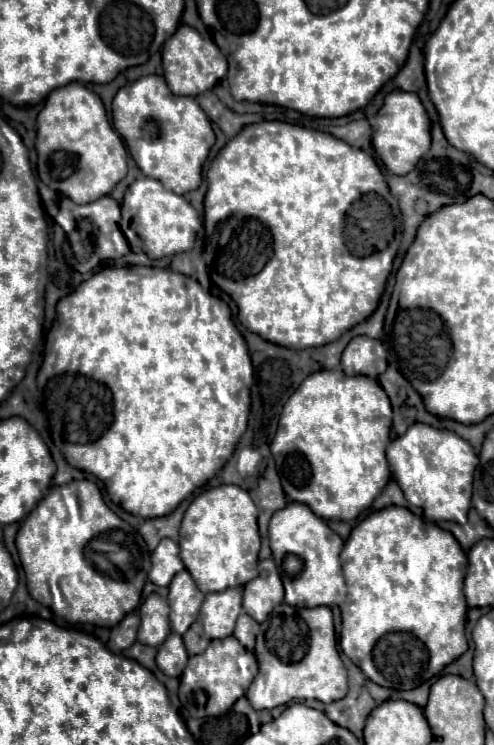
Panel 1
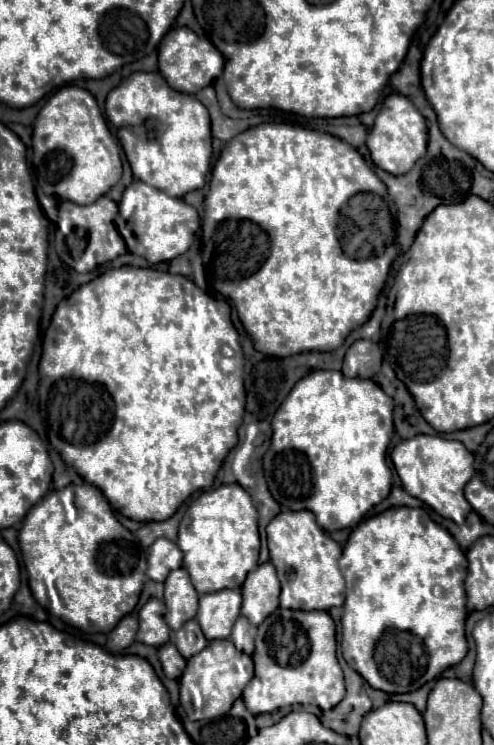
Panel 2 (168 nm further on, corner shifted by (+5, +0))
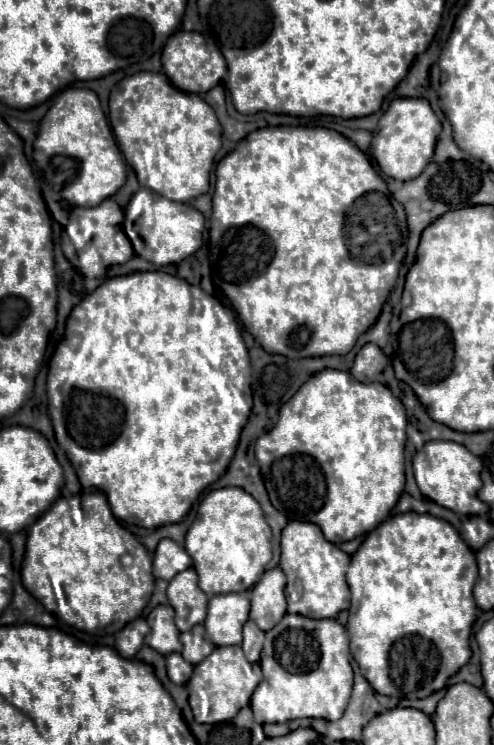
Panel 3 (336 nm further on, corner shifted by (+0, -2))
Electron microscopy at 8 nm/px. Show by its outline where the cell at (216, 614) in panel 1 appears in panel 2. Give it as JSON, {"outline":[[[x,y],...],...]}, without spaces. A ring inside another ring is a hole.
{"outline":[[[219,590],[199,598],[197,622],[207,640],[229,638],[241,610],[241,592]]]}

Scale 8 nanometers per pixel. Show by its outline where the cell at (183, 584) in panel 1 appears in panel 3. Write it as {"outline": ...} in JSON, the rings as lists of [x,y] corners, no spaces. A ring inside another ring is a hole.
{"outline":[[[194,568],[176,574],[168,584],[168,604],[176,612],[176,626],[180,632],[202,624],[206,618],[208,596],[200,592]]]}

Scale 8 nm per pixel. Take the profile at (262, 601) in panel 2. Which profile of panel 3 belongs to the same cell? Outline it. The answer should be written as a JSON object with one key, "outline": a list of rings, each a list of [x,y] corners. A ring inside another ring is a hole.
{"outline":[[[272,568],[266,570],[252,588],[250,620],[254,620],[256,626],[264,632],[268,628],[274,628],[286,614],[284,586],[286,586],[284,572],[280,568]]]}

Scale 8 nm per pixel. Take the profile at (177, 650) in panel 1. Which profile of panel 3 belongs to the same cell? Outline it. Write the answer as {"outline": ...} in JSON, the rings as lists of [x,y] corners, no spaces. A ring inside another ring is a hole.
{"outline":[[[178,652],[166,656],[167,675],[174,684],[186,684],[192,674],[192,664],[186,662]]]}

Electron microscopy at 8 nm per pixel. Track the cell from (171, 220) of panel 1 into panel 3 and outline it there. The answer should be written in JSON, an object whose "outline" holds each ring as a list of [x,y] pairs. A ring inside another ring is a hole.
{"outline":[[[140,188],[132,196],[132,200],[126,206],[128,220],[134,224],[134,228],[136,228],[136,220],[138,220],[138,236],[152,250],[150,262],[154,262],[156,266],[182,262],[184,258],[188,258],[190,254],[194,254],[202,246],[202,232],[204,232],[204,216],[202,216],[202,212],[198,212],[190,204],[174,202],[174,200],[168,200],[168,198],[160,196],[160,194],[152,194],[152,202],[146,204],[148,196],[150,196],[148,188]]]}

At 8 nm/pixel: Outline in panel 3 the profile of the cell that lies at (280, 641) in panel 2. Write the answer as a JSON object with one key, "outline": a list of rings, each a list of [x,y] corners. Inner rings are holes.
{"outline":[[[286,614],[266,632],[260,666],[264,680],[250,700],[258,724],[294,718],[338,720],[344,714],[352,694],[352,666],[348,634],[338,620],[312,620],[300,614]]]}

